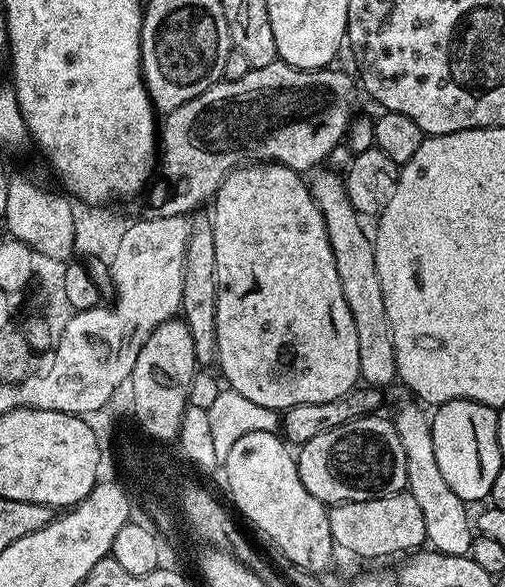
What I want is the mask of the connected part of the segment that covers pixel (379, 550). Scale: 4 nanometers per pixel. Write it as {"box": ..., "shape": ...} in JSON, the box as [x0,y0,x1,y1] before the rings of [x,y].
{"box":[328,492,426,558],"shape":[[[407,492],[366,502],[338,502],[330,505],[328,511],[333,545],[338,551],[346,550],[361,558],[389,558],[392,554],[404,555],[426,545],[423,511]]]}

